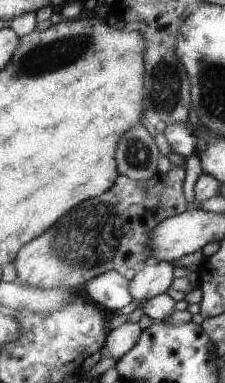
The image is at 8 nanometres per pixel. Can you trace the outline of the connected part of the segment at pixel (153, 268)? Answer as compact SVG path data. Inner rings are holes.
M154 261L138 269L132 280L129 281L129 292L133 299L139 302L164 293L171 287L172 271L171 262Z

